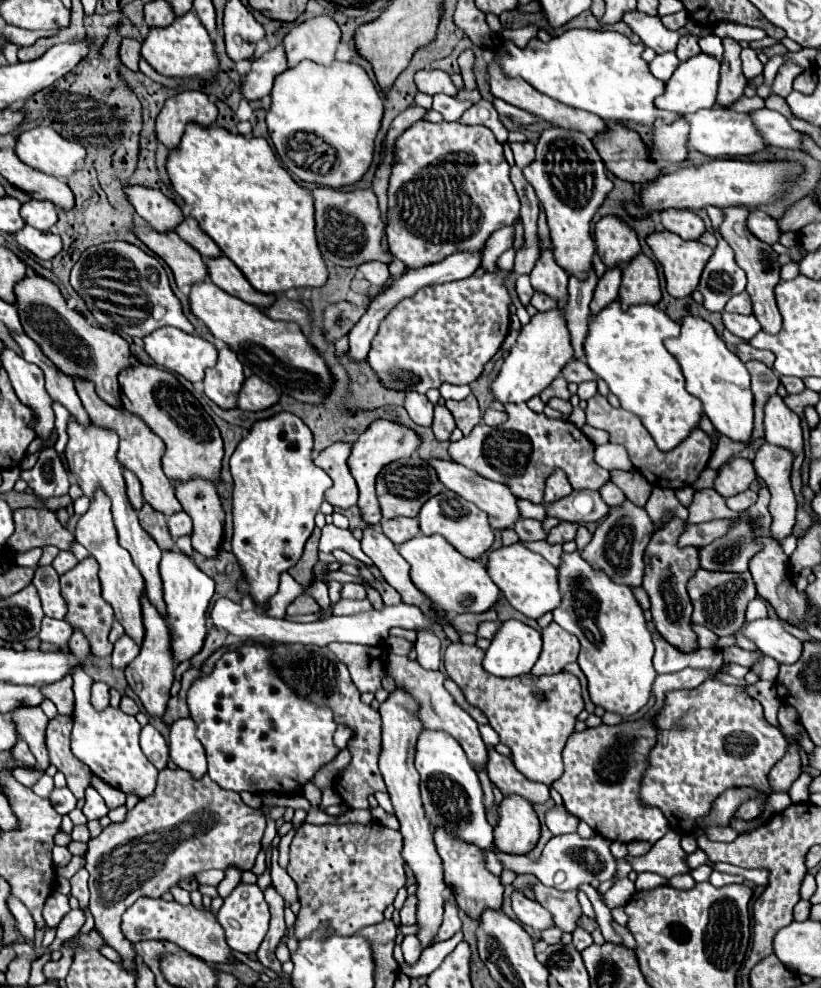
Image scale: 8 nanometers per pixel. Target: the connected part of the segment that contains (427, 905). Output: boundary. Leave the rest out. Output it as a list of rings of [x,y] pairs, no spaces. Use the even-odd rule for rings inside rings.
[[[396,688],[386,702],[380,704],[380,716],[382,716],[382,756],[380,756],[380,772],[384,776],[384,782],[388,786],[388,794],[394,806],[394,814],[400,822],[400,832],[404,838],[402,856],[408,868],[414,872],[416,878],[416,938],[420,940],[422,948],[428,948],[432,944],[432,936],[436,936],[436,928],[440,928],[442,920],[442,904],[444,904],[444,890],[448,888],[444,884],[444,872],[442,872],[442,860],[436,852],[430,822],[424,816],[424,808],[420,802],[420,776],[414,768],[414,748],[416,740],[422,732],[422,724],[418,720],[418,704],[412,700],[410,694]]]

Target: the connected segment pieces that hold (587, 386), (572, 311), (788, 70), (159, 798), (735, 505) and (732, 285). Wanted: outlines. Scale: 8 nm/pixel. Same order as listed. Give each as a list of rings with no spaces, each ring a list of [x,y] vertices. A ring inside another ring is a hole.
[[[596,380],[578,384],[578,396],[580,396],[582,400],[588,400],[588,398],[592,398],[596,392],[598,392],[598,384],[596,384]]]
[[[592,268],[588,272],[586,280],[580,280],[576,276],[570,278],[568,284],[568,308],[566,308],[566,322],[568,322],[568,330],[572,334],[572,348],[574,348],[574,358],[582,358],[582,344],[588,332],[588,304],[592,300],[594,288],[596,288],[598,276],[596,270]]]
[[[788,62],[784,66],[780,66],[776,78],[774,78],[774,86],[772,88],[766,88],[768,94],[778,94],[778,96],[788,96],[792,92],[792,82],[794,78],[802,72],[800,66]]]
[[[182,768],[160,770],[156,792],[140,800],[132,810],[128,810],[124,822],[110,824],[102,830],[100,836],[92,838],[86,854],[86,870],[90,872],[90,910],[96,920],[96,928],[104,936],[106,944],[116,948],[124,958],[122,966],[134,970],[136,960],[130,940],[126,940],[120,930],[120,916],[128,906],[132,906],[140,896],[160,898],[172,886],[178,886],[180,880],[196,876],[198,872],[210,868],[224,870],[234,864],[240,866],[242,870],[250,870],[260,852],[264,830],[266,830],[264,814],[260,810],[246,806],[240,800],[238,792],[228,792],[220,788],[208,774],[196,780]]]
[[[746,490],[746,492],[742,492],[742,494],[730,496],[730,498],[726,500],[728,508],[734,510],[734,512],[738,512],[738,514],[746,512],[754,502],[756,502],[756,492],[752,492],[752,490]]]
[[[718,238],[714,256],[706,264],[698,290],[704,294],[704,306],[710,312],[722,312],[730,296],[740,294],[746,288],[744,270],[736,264],[732,248]]]

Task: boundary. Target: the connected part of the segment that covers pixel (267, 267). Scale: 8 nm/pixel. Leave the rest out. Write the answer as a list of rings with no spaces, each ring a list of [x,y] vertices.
[[[188,122],[180,144],[168,152],[166,172],[174,192],[192,208],[190,216],[218,244],[222,254],[242,270],[258,292],[280,294],[290,288],[318,288],[326,282],[328,270],[314,234],[312,196],[302,190],[286,168],[282,168],[266,138],[232,134],[218,124],[210,124],[206,128],[196,122]]]

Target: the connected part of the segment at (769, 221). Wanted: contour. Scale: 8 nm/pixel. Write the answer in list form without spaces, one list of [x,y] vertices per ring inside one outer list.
[[[752,210],[750,212],[748,228],[754,236],[758,236],[760,240],[764,240],[768,244],[776,244],[780,240],[780,234],[782,234],[780,228],[778,228],[778,222],[762,210]]]

